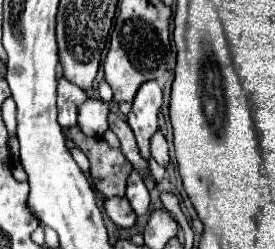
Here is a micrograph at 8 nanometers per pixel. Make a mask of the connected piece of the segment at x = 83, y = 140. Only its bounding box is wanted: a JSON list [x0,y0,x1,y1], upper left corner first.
[64,126,132,198]

